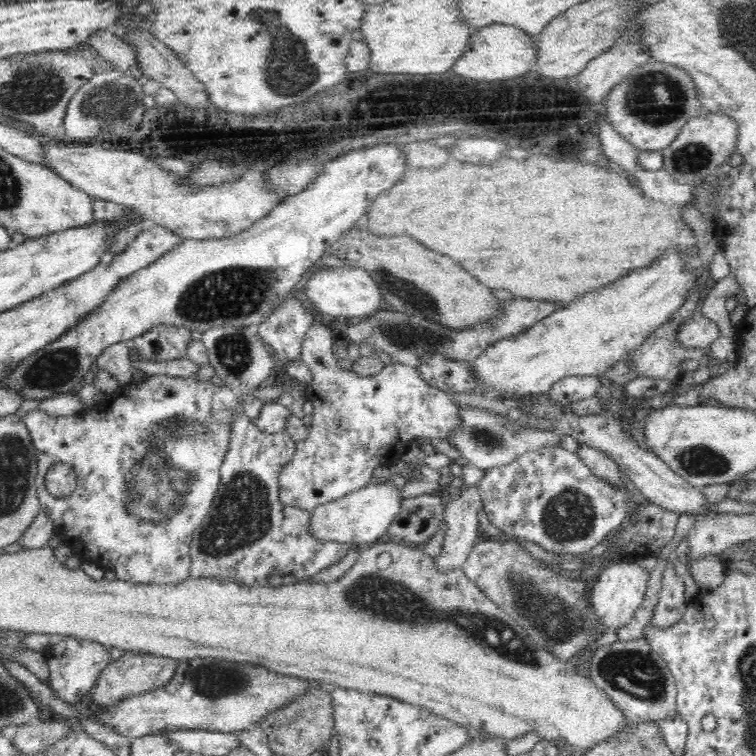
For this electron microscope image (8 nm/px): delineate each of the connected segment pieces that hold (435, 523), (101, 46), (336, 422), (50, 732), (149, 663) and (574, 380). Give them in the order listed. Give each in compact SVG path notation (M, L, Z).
M422 494L408 498L406 510L394 519L388 532L380 540L406 542L414 545L426 543L444 528L448 497L441 494Z
M113 29L98 32L90 40L90 44L104 60L111 62L119 71L126 72L131 67L139 65L136 47L126 38L117 36Z
M317 321L307 333L303 347L303 361L313 373L314 382L307 388L309 399L314 405L312 427L306 440L297 443L298 457L281 476L281 499L290 506L314 509L327 502L346 496L370 484L374 469L391 467L416 440L442 440L454 442L464 428L462 408L452 396L435 388L416 368L390 363L378 375L357 376L350 370L342 370L335 356L334 333Z
M48 718L32 725L26 724L11 734L18 750L22 751L22 754L31 755L54 744L70 730L65 721L58 722Z
M126 651L124 656L115 660L101 673L100 678L98 678L91 690L92 700L98 705L107 705L126 695L161 687L170 682L170 679L176 674L180 663L181 661L168 657L164 658L161 656Z
M566 376L556 382L549 391L549 397L560 405L594 397L601 387L597 376Z

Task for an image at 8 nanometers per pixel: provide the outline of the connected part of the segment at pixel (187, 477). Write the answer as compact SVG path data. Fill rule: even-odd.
M152 374L140 382L132 382L124 387L120 387L107 396L100 403L94 403L83 408L78 414L70 416L46 416L35 409L28 412L22 421L29 432L31 446L34 448L36 456L37 471L34 477L37 486L41 511L53 524L56 534L59 535L62 544L68 545L80 560L89 561L104 570L114 570L116 578L129 580L134 583L166 583L176 584L190 577L192 566L192 555L190 548L194 533L201 527L203 520L208 516L212 508L215 496L221 485L222 466L225 464L228 452L230 451L230 440L234 420L245 414L246 400L259 400L263 405L272 403L280 397L278 387L256 385L254 388L246 389L246 392L238 392L228 384L214 384L211 380L194 380L194 378L182 378L169 376L168 374ZM55 462L70 463L76 473L77 485L74 491L62 498L53 497L48 493L44 485L44 475L48 467Z

